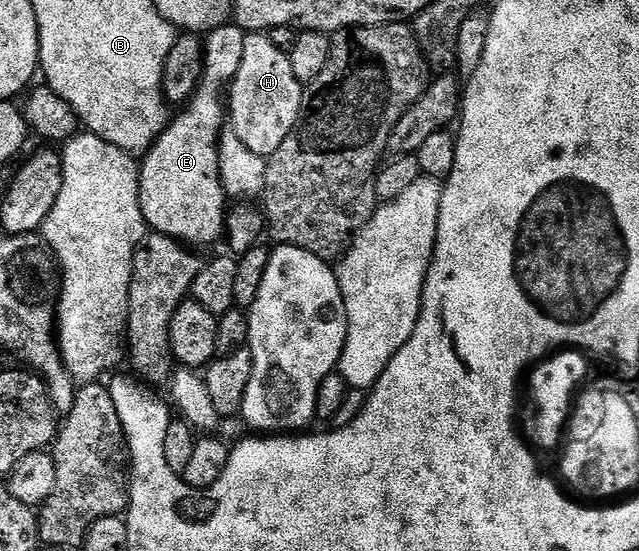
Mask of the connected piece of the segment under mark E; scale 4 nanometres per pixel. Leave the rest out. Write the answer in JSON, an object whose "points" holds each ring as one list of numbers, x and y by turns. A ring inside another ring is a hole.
{"points":[[227,22,216,30,212,30,204,40,206,57,204,58,204,74,202,84,194,91,194,96,178,117,171,119,166,129,158,136,150,151,140,160,138,189,140,190,140,210,146,219,147,229,164,234,185,245,199,248,208,246,225,235,227,222,228,197,222,185,220,174,220,154,218,141,222,139,224,125,228,120,228,108,224,103,224,93,234,81,236,70,240,70,240,62,244,62,244,42,247,33,237,24]]}

